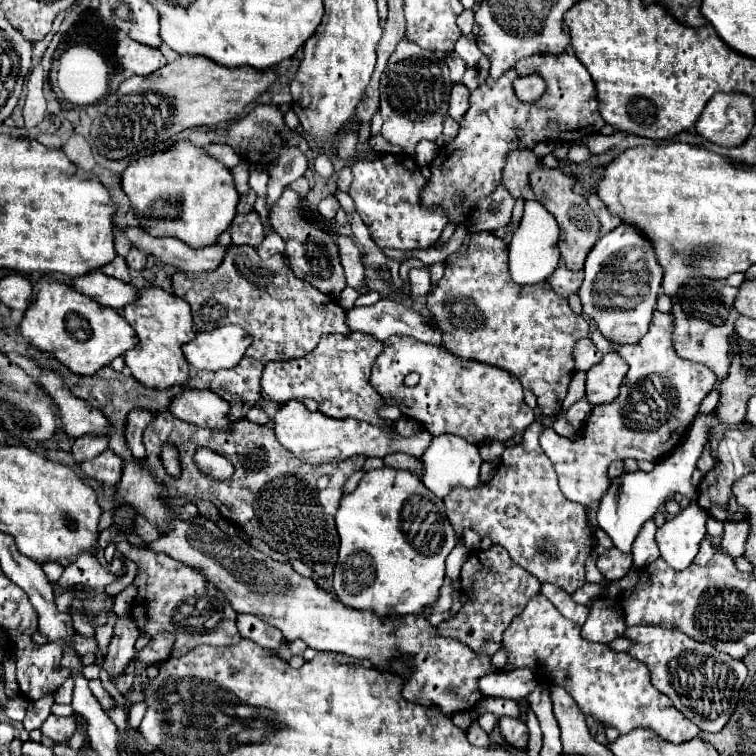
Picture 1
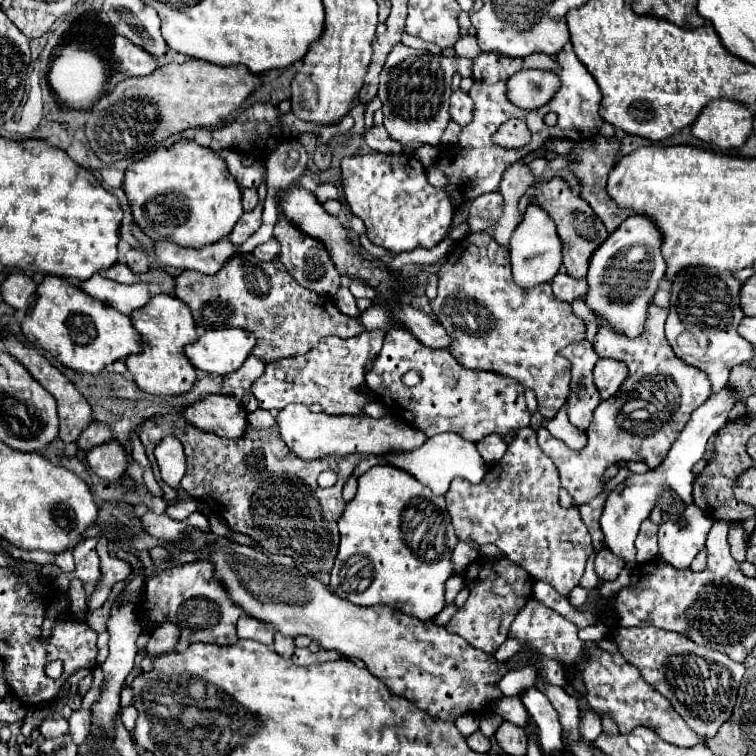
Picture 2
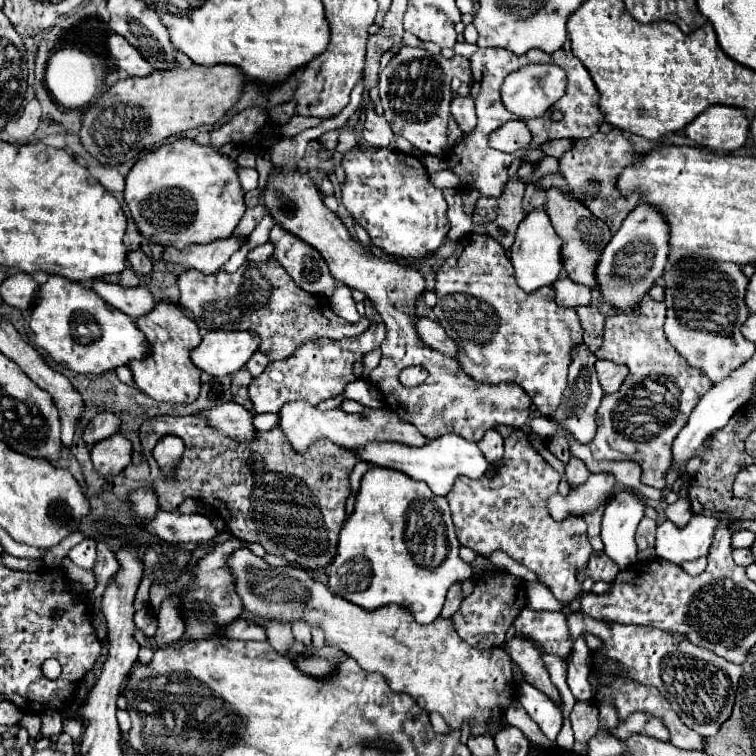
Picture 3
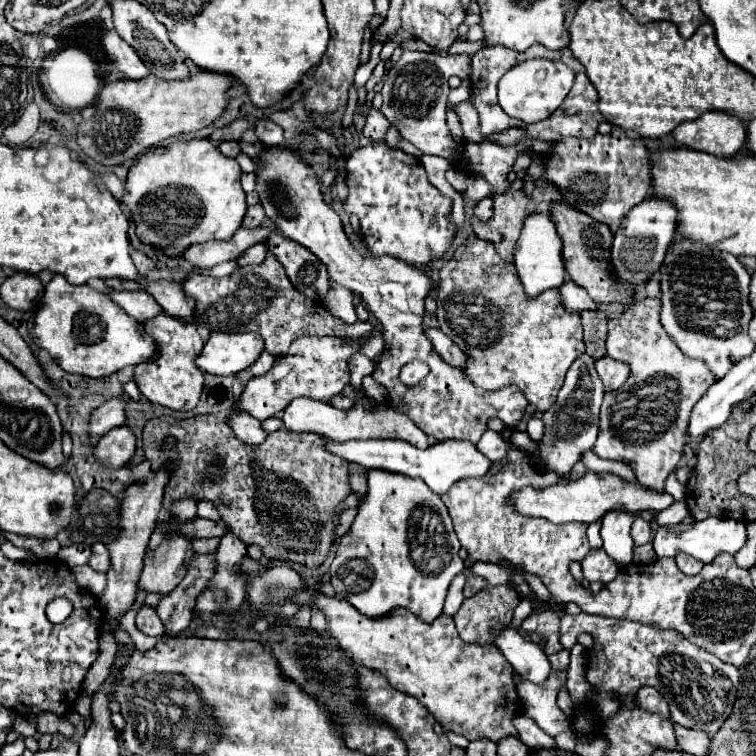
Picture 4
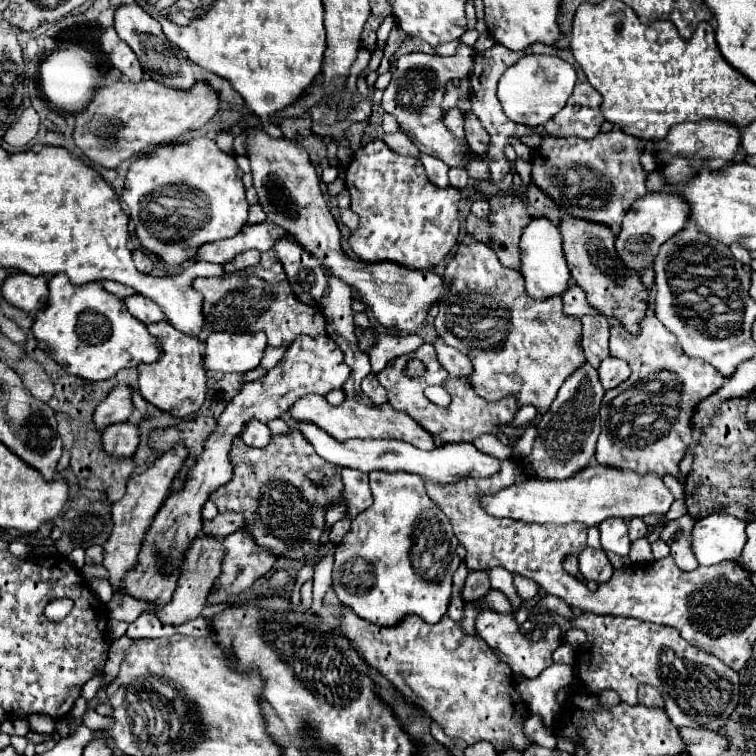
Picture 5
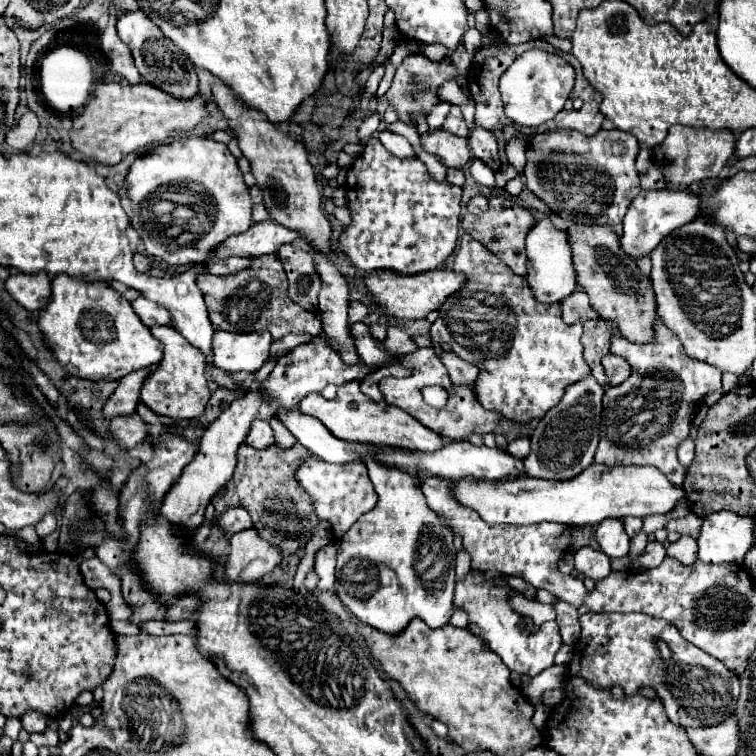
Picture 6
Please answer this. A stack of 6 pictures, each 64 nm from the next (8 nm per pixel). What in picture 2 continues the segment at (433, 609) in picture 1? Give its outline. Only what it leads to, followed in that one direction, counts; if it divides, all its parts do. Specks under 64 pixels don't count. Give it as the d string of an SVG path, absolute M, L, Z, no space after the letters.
M452 576L448 582L446 582L446 604L452 604L456 594L464 588L464 580L462 576Z

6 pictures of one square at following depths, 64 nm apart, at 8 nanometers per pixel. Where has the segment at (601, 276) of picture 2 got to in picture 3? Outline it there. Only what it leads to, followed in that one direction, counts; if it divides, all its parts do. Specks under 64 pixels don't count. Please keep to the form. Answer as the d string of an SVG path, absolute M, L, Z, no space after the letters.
M638 204L622 222L620 230L602 250L596 264L596 282L602 304L610 304L620 314L634 314L640 308L640 300L650 292L656 280L662 276L668 260L668 224L656 208Z

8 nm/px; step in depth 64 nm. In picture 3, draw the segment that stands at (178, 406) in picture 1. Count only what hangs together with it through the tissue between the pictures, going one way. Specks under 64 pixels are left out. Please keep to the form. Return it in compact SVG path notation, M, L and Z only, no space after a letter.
M234 400L206 408L200 412L200 416L206 420L210 430L218 432L220 436L228 436L236 442L252 440L256 432L252 426L252 414Z

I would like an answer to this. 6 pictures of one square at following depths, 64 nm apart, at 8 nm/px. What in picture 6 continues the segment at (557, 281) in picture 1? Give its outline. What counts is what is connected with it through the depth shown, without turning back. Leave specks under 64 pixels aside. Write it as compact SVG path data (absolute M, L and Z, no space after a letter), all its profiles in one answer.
M574 290L564 302L562 302L562 318L566 324L584 322L590 318L598 318L598 314L592 310L588 302L588 294L582 290Z

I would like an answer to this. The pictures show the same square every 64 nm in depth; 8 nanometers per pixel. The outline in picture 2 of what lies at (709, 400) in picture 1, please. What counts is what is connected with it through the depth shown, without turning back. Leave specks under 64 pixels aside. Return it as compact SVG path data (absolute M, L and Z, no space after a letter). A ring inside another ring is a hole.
M688 268L688 272L682 272L682 276L672 282L672 288L666 338L678 358L682 358L686 364L698 366L708 374L712 382L712 394L718 394L728 382L732 366L744 364L754 356L752 344L748 344L736 330L744 318L744 312L740 310L740 284L730 272L720 276L718 272L708 272L704 268ZM720 288L732 288L732 306Z

